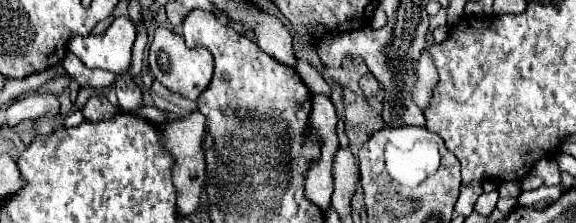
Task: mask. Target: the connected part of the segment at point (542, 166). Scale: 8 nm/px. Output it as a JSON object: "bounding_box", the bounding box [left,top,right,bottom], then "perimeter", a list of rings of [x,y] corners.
{"bounding_box":[532,157,560,187],"perimeter":[[[546,157],[546,159],[540,159],[534,169],[532,169],[534,175],[542,177],[544,179],[544,185],[552,187],[552,185],[560,185],[560,171],[558,171],[558,165],[556,165],[556,159],[554,157]]]}

